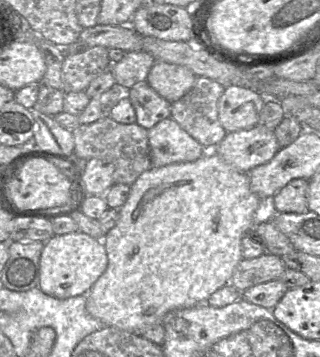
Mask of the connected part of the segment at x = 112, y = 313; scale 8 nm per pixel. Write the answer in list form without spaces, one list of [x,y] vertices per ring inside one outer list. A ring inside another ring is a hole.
[[[217,153],[204,155],[193,162],[151,167],[144,171],[131,185],[128,199],[119,209],[119,218],[116,225],[103,238],[108,257],[108,266],[86,294],[87,312],[101,321],[104,326],[113,326],[132,333],[142,333],[142,330],[145,330],[148,326],[162,323],[165,314],[172,310],[190,308],[207,303],[208,298],[215,291],[229,284],[236,266],[243,259],[241,240],[246,233],[254,230],[255,214],[261,201],[262,199],[251,190],[248,173],[230,166]]]

